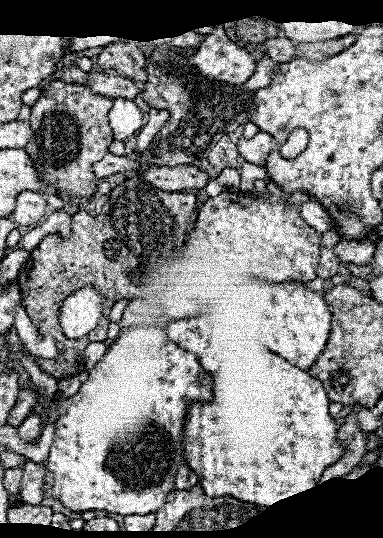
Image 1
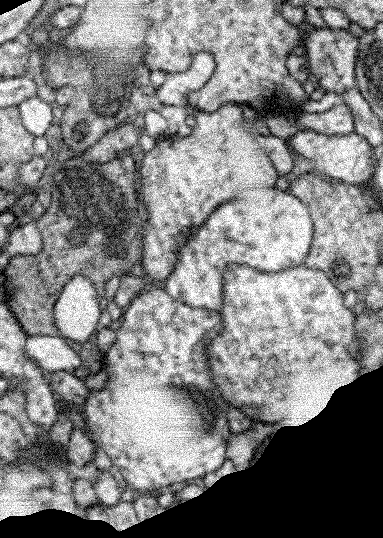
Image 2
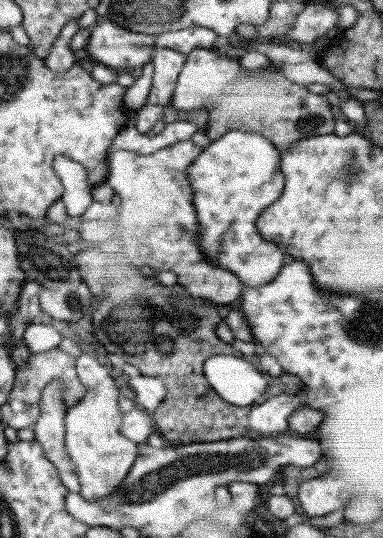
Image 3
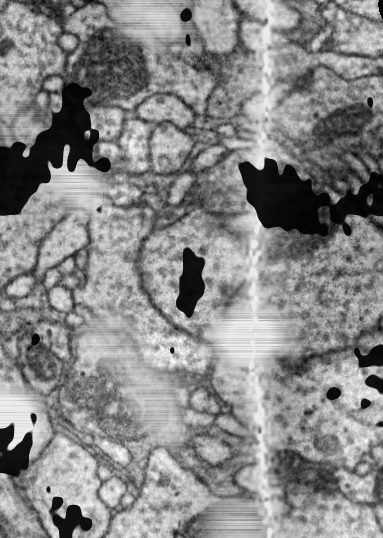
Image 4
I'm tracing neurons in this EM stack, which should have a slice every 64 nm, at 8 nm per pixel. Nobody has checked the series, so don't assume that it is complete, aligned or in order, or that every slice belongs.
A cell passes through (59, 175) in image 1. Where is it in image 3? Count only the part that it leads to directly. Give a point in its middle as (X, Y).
(41, 369)

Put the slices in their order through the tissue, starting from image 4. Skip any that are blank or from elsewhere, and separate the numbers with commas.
4, 3, 2, 1

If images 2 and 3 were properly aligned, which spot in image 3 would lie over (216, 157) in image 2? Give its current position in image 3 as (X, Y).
(153, 190)

